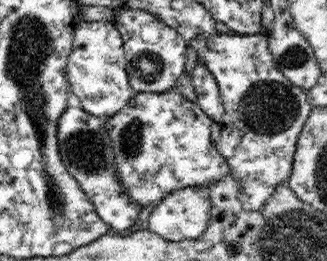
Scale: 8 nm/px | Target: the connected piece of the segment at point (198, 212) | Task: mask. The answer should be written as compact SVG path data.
M187 187L177 189L153 209L149 216L148 229L169 242L181 242L199 238L207 229L210 219L212 203L209 195L209 187Z

